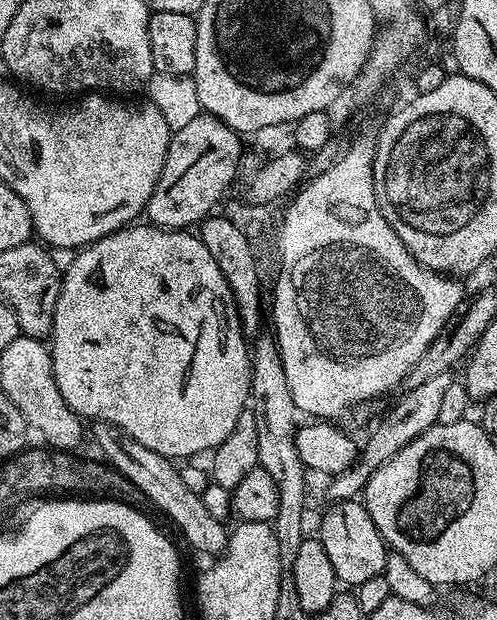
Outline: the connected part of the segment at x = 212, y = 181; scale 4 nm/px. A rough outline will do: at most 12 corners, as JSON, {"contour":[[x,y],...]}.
{"contour":[[205,112],[173,131],[145,217],[197,227],[233,184],[240,135]]}

